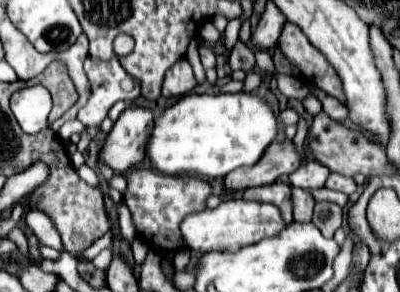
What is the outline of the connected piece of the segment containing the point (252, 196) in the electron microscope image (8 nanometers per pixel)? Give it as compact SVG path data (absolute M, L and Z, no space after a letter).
M274 181L270 185L252 187L242 193L242 199L246 201L258 201L258 203L272 203L278 205L282 219L286 223L292 223L292 187L282 181Z

